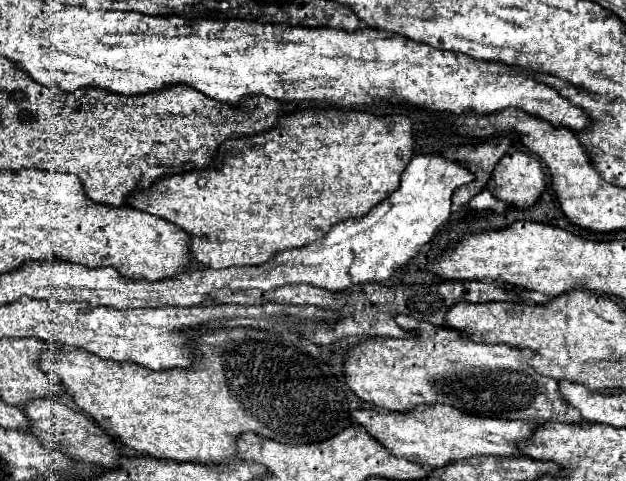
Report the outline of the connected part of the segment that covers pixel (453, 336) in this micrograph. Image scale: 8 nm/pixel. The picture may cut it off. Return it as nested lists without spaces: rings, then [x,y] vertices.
[[[396,315],[396,323],[402,329],[416,329],[418,335],[412,339],[382,339],[374,337],[366,343],[360,343],[350,349],[344,373],[350,389],[362,399],[376,407],[388,411],[412,411],[418,405],[450,405],[464,413],[482,415],[482,417],[500,417],[500,419],[520,419],[520,421],[564,421],[566,413],[572,409],[560,393],[560,381],[536,373],[528,361],[534,357],[534,351],[516,349],[508,345],[476,343],[464,333],[448,327],[436,327],[430,323],[414,323],[412,317]]]

